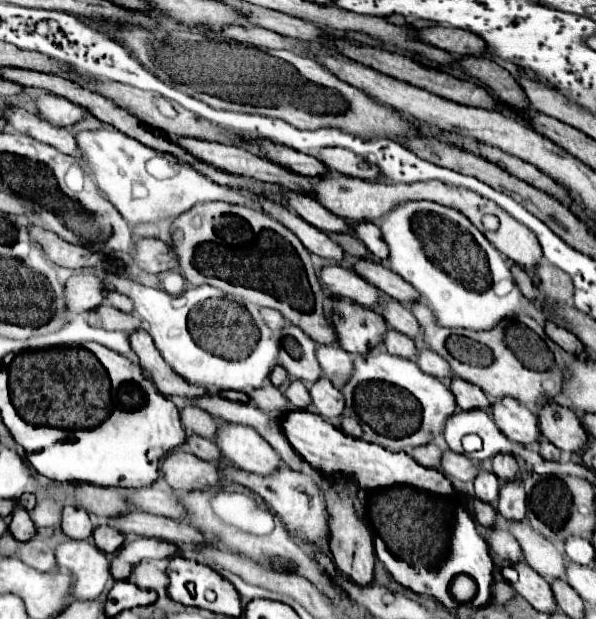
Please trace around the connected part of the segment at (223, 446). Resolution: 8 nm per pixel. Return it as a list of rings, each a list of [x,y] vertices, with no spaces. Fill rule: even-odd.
[[[222,423],[216,445],[220,445],[220,451],[234,467],[248,473],[268,475],[276,473],[282,465],[280,455],[256,433],[256,429],[246,425]]]

